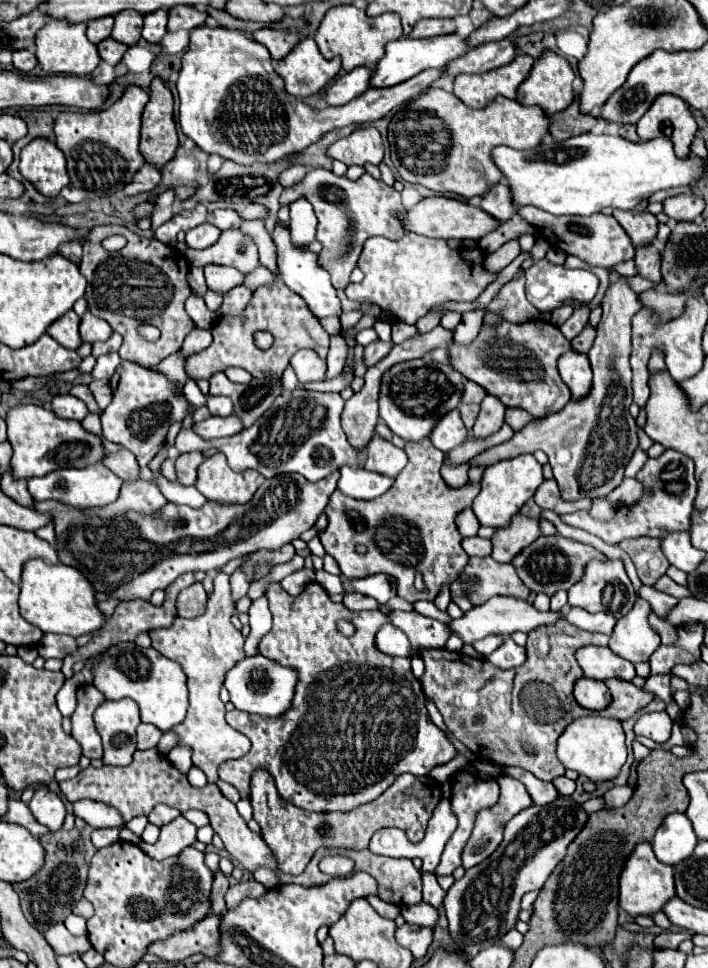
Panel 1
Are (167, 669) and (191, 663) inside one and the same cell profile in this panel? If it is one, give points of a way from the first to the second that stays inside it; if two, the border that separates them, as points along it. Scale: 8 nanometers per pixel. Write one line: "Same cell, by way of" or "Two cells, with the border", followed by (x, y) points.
Two cells, with the border (151, 647), (155, 648), (161, 656), (178, 662), (187, 679), (187, 713), (183, 722), (175, 726), (172, 731)

